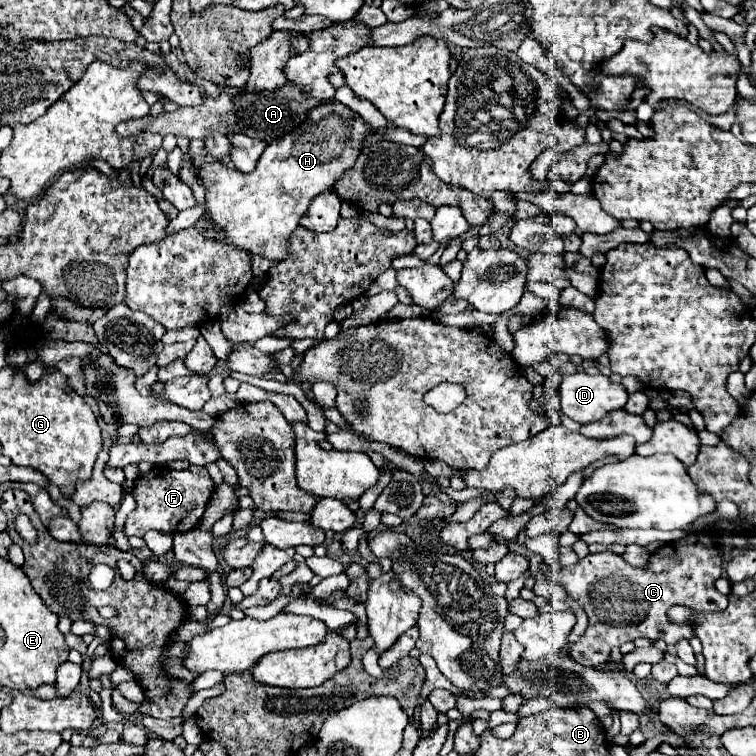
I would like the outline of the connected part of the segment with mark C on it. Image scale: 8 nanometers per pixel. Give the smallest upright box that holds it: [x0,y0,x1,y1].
[553,533,729,665]

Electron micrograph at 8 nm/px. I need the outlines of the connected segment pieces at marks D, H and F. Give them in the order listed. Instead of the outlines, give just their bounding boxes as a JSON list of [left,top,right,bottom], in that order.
[[559,371,627,425],[197,103,369,263],[123,465,215,537]]

